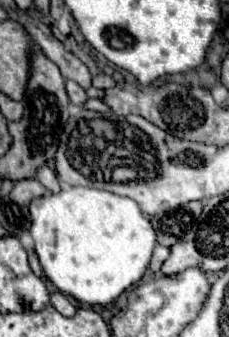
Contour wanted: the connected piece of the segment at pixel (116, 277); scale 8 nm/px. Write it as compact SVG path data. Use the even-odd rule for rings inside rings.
M70 186L58 194L46 192L30 204L34 248L46 278L80 304L112 304L126 288L136 284L148 270L156 232L140 206L106 190Z

